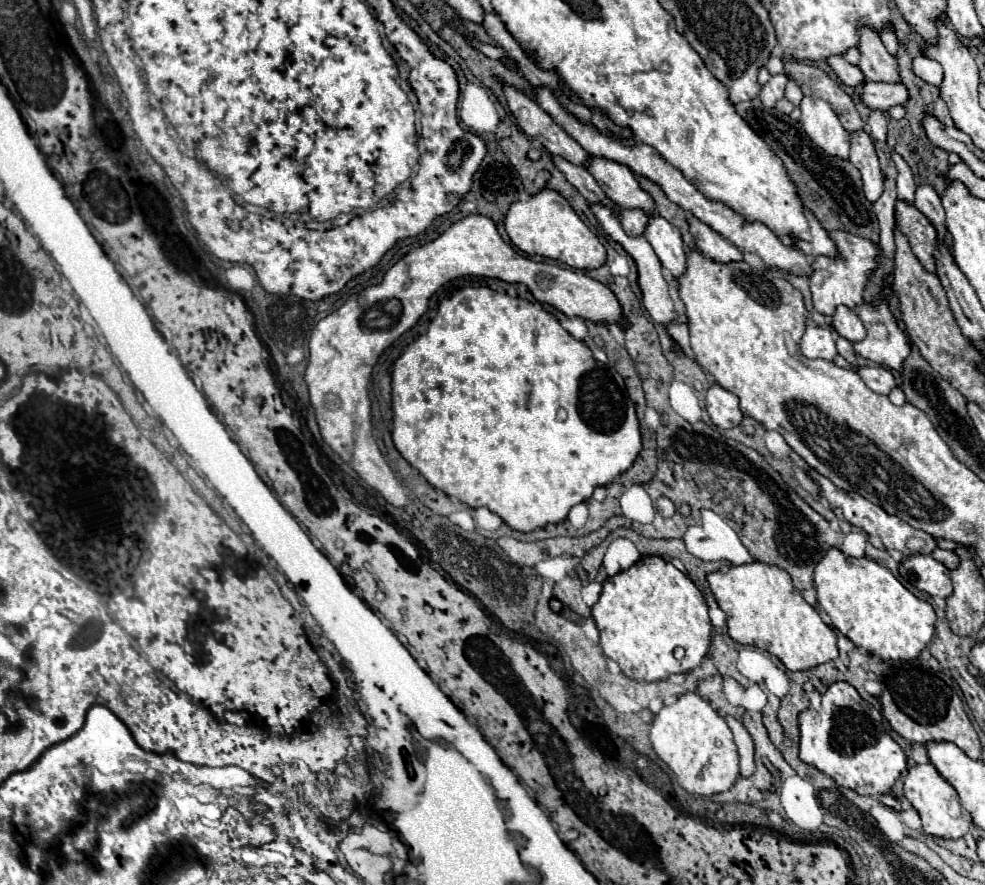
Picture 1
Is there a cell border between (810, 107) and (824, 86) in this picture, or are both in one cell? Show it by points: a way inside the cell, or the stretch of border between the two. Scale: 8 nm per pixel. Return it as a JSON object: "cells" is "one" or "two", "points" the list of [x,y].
{"cells":"two","points":[[803,95],[826,100],[840,119],[844,130],[850,135]]}

